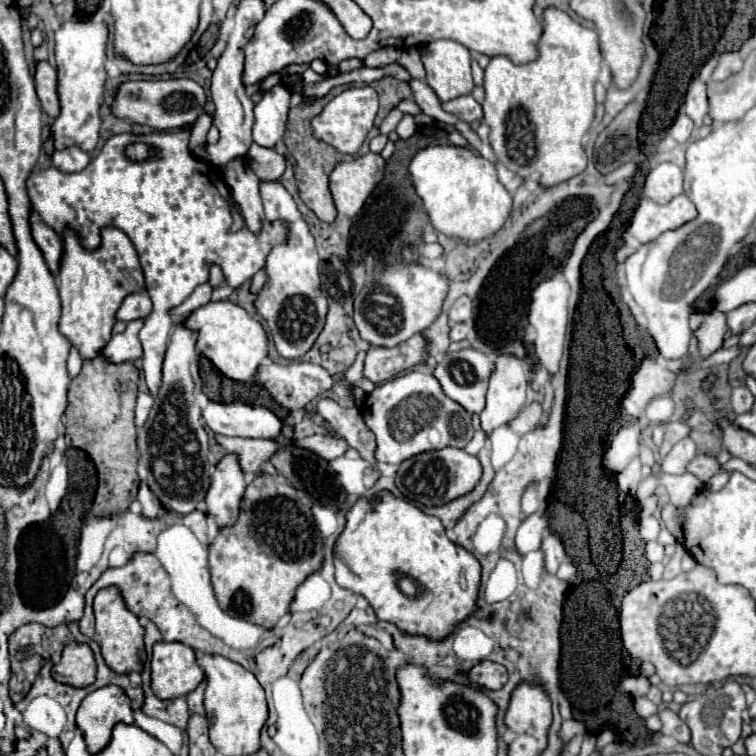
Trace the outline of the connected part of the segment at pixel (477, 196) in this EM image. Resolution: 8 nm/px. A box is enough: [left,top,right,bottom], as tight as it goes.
[410,145,512,243]

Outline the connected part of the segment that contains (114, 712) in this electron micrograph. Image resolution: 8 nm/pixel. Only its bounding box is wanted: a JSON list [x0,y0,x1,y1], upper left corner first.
[76,685,132,753]

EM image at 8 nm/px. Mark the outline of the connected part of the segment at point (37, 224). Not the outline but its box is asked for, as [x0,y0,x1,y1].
[30,211,62,275]

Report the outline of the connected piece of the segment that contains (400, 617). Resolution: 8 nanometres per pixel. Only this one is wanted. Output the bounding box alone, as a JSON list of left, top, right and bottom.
[334,491,480,639]

